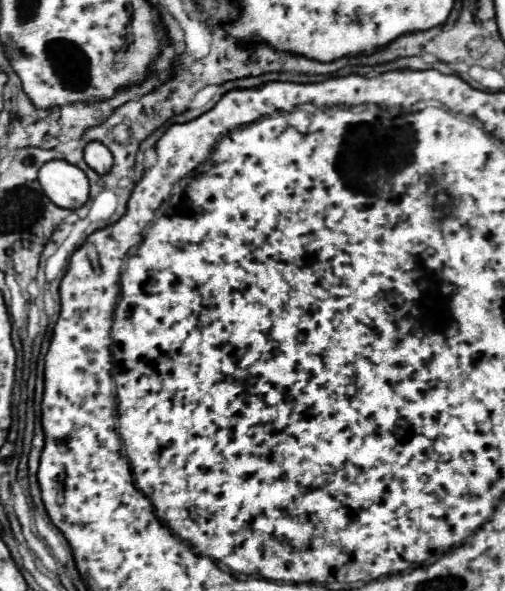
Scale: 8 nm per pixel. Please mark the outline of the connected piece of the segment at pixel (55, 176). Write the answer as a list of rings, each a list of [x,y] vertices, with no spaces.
[[[64,159],[44,163],[38,171],[38,183],[44,195],[64,209],[80,209],[90,197],[84,171]]]

